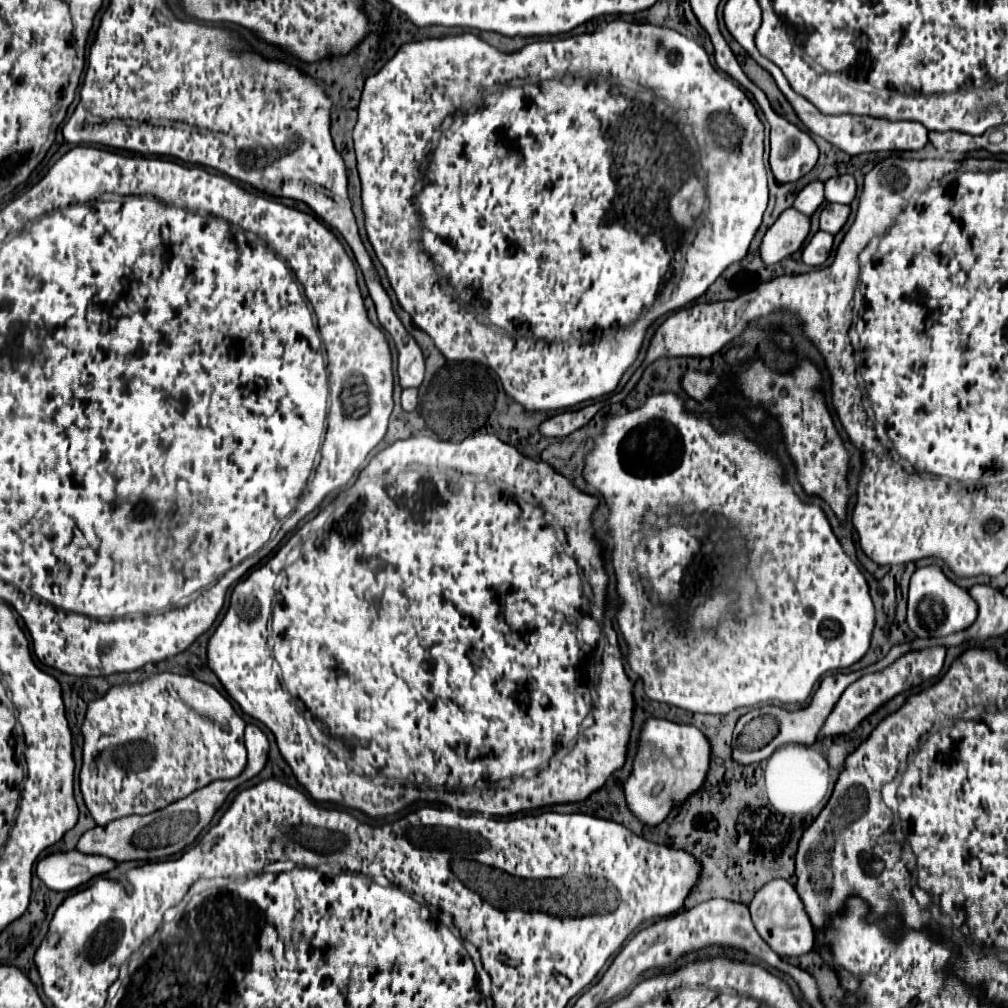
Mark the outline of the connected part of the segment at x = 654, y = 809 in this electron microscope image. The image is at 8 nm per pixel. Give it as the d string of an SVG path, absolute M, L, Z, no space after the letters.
M645 719L631 775L625 781L625 801L629 811L643 825L659 825L675 801L689 797L701 783L709 765L709 741L693 725L679 725L667 719Z

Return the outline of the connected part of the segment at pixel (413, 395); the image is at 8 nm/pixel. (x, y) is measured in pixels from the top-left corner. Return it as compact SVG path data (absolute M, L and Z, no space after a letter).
M403 389L403 393L401 393L401 405L403 405L405 411L415 410L415 407L418 405L418 389Z

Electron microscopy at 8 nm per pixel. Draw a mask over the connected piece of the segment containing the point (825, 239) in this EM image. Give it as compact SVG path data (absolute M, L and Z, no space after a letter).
M817 231L811 241L805 245L801 261L809 267L821 267L825 263L825 259L829 257L829 251L833 247L833 235L825 233L825 231Z

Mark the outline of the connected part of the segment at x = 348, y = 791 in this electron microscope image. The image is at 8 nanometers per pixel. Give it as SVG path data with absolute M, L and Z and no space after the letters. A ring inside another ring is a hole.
M431 433L426 437L411 437L405 441L397 441L385 451L381 451L377 457L373 457L373 461L359 473L357 483L351 489L341 491L341 495L336 496L314 519L296 530L288 542L279 548L263 567L253 570L245 581L239 581L235 585L229 609L207 645L209 667L215 671L227 693L241 705L243 713L251 715L253 719L259 719L273 731L279 751L291 765L297 781L317 801L331 801L341 807L359 809L371 817L385 817L397 813L415 801L435 801L449 805L451 809L477 813L481 811L483 815L513 815L519 811L537 809L545 805L583 801L593 791L603 787L607 777L625 763L633 715L631 681L627 679L623 669L617 633L607 620L602 629L599 627L599 623L589 613L589 599L583 597L583 586L588 584L593 591L593 607L599 607L601 611L605 609L607 575L603 569L601 547L593 539L591 529L591 513L595 505L597 497L579 491L563 475L555 473L551 465L523 457L515 447L501 443L493 434L475 433L461 442L441 440ZM555 533L558 536L557 555ZM282 585L285 585L283 596L276 596ZM280 601L285 603L289 613L283 619L283 633L277 633L277 639L273 640L272 621L275 617L275 607ZM602 631L606 643L601 660L601 675L597 679L593 649L602 636ZM385 669L387 677L383 677L383 681L377 681L377 677L381 677ZM593 685L597 691L595 705L591 699ZM589 711L593 713L593 727L587 729L587 741L575 739L581 721ZM571 739L575 739L573 747L569 747L561 759L551 759L557 753L557 749L567 747Z

